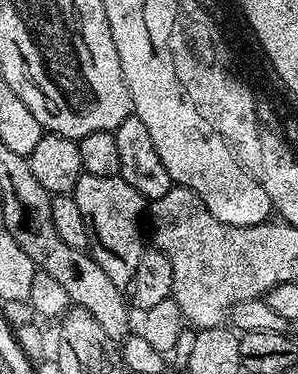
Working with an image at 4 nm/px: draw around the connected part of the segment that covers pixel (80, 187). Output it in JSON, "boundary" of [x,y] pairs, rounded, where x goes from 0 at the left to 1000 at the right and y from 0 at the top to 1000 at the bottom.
{"boundary":[[[285,463],[258,484],[245,519],[285,591],[299,679],[319,690],[326,709],[339,709],[339,719],[352,719],[352,733],[389,765],[423,770],[450,749],[487,668],[487,628],[466,620],[466,583],[487,575],[487,537],[473,516],[396,468],[312,473]]]}

